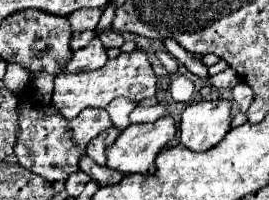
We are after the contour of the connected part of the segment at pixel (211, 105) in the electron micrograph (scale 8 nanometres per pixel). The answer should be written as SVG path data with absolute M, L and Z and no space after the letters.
M228 99L192 103L180 121L180 143L192 151L206 151L218 145L230 131L232 103Z

